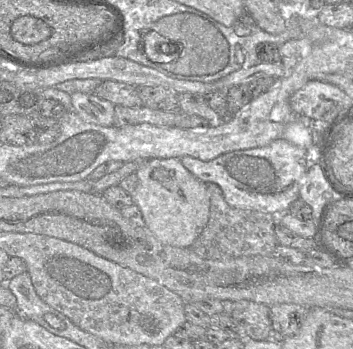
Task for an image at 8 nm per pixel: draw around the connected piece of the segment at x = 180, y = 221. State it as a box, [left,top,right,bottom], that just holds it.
[131,158,210,248]

